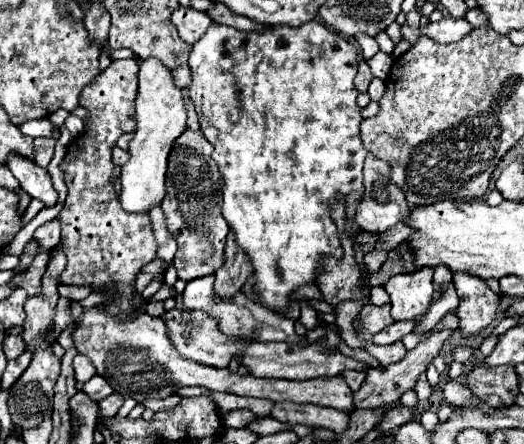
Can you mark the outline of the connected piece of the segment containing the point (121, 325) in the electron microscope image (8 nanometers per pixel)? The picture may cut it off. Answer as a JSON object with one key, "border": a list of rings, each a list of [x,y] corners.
{"border":[[[91,307],[83,311],[83,323],[77,325],[73,333],[75,347],[81,355],[87,355],[103,379],[121,393],[123,397],[141,397],[145,399],[165,399],[179,391],[185,385],[199,385],[211,391],[223,391],[241,397],[257,397],[269,401],[293,401],[293,403],[315,403],[323,407],[333,407],[345,413],[353,411],[353,391],[345,385],[341,375],[337,377],[317,377],[307,381],[281,381],[255,377],[251,373],[239,375],[229,369],[207,367],[195,363],[193,359],[185,359],[173,347],[171,337],[167,335],[167,325],[163,317],[151,317],[145,311],[137,313],[135,319],[121,321],[117,317],[109,317],[101,307]]]}

